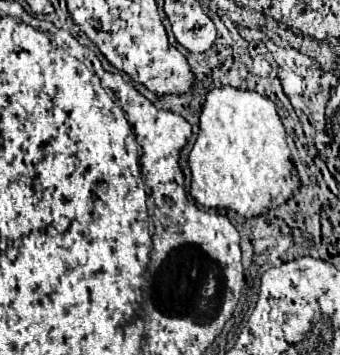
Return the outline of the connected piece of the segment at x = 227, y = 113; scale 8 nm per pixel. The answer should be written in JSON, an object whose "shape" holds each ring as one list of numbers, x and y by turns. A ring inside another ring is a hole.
{"shape":[[230,86,214,88,200,112,200,132,196,144,188,156,192,170,190,194,204,208,228,208,244,218,260,216,270,208,282,206,298,188,298,174,291,159,291,151,286,141,286,130,274,102,260,96,258,92,244,92]]}

